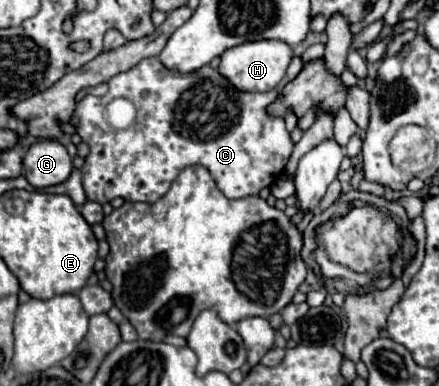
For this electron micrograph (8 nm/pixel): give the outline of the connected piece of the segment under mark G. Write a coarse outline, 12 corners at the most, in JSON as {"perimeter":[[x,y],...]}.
{"perimeter":[[37,141],[23,157],[37,189],[59,185],[73,171],[59,141]]}

